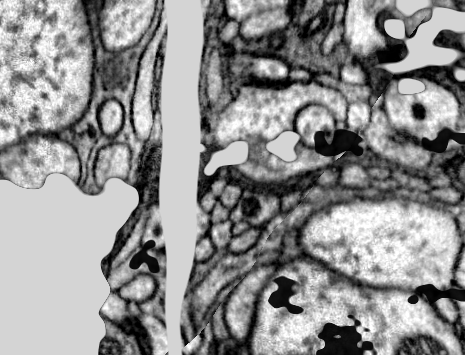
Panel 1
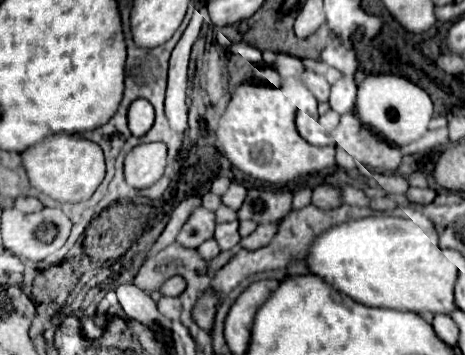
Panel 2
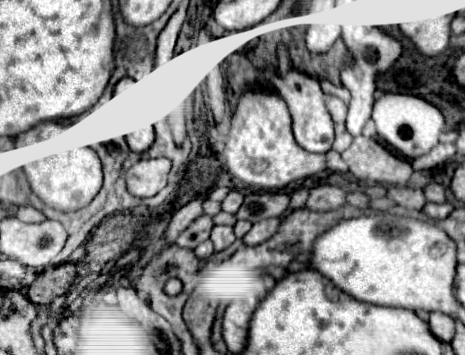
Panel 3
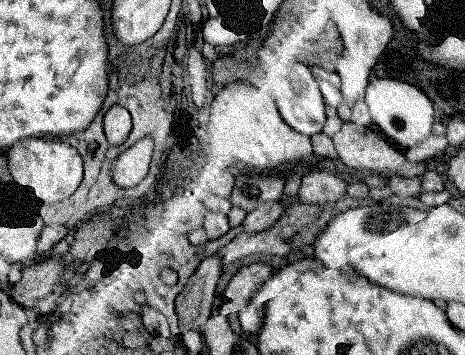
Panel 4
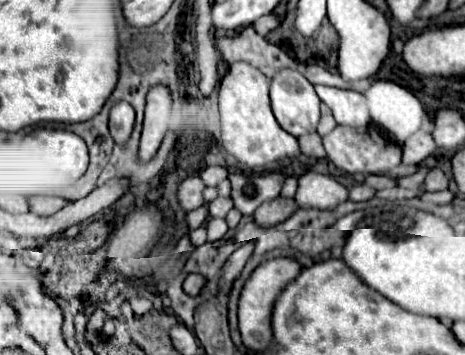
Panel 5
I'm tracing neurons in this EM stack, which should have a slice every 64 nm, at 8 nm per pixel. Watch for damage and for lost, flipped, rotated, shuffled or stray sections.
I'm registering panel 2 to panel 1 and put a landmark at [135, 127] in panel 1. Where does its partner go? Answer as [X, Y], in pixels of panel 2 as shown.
[167, 126]

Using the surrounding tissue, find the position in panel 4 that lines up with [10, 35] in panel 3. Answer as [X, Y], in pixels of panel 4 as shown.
[0, 56]

